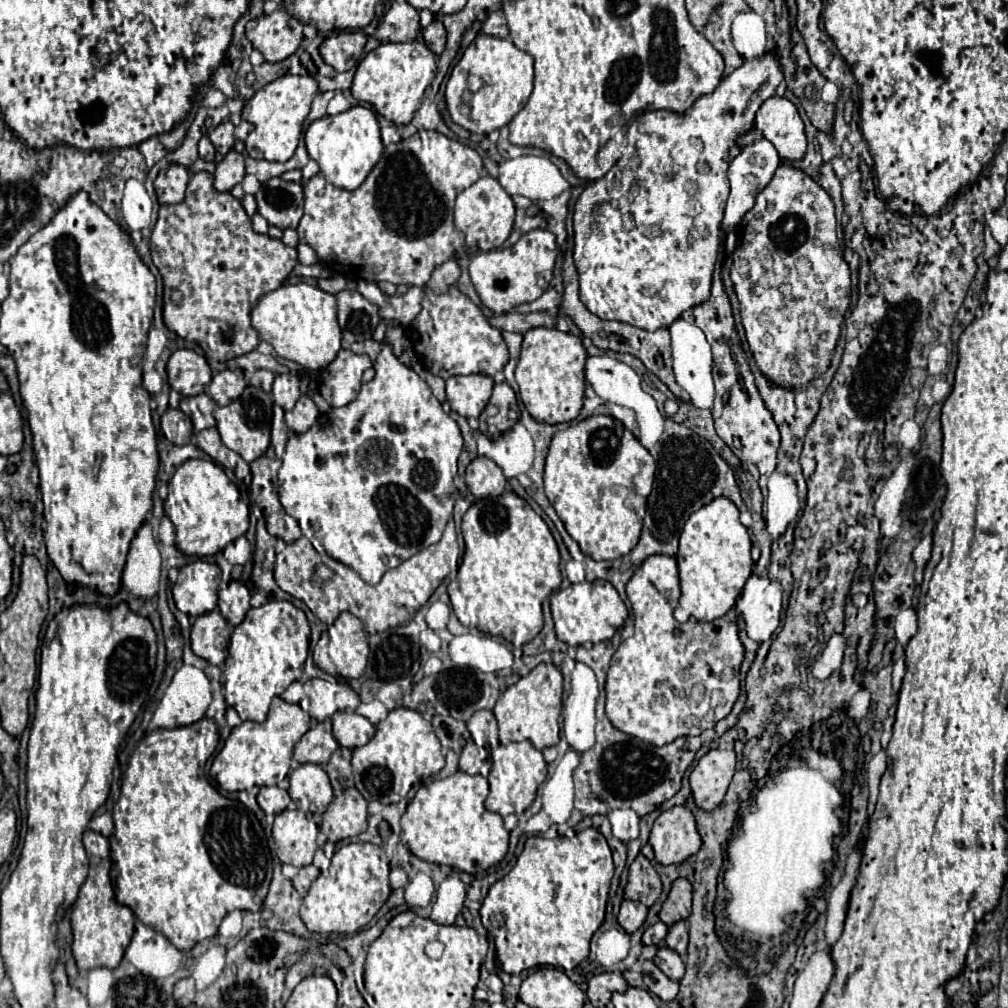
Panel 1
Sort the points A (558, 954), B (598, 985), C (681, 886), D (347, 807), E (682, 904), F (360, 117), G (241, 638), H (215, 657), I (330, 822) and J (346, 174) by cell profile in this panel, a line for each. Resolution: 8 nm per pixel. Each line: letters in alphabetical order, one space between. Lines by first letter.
A
B
C E
D I
F J
G
H

